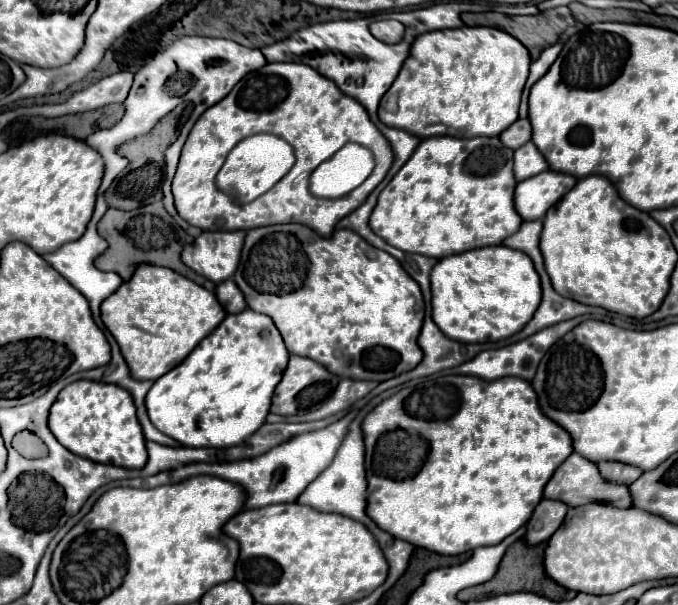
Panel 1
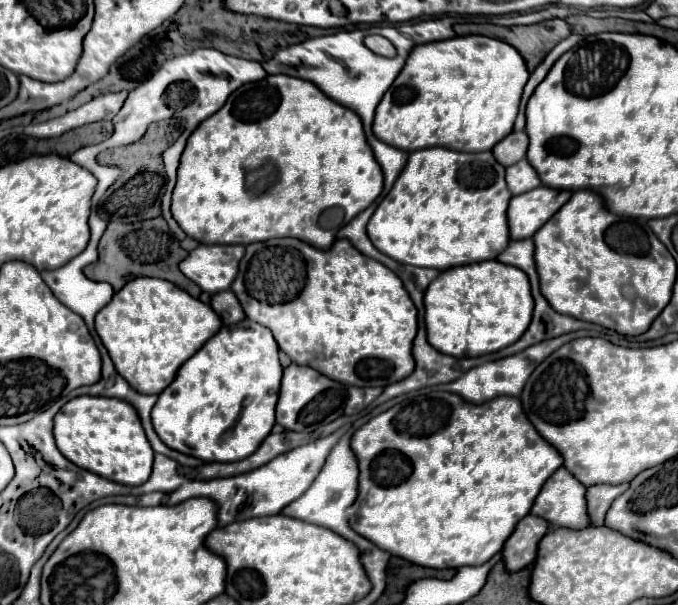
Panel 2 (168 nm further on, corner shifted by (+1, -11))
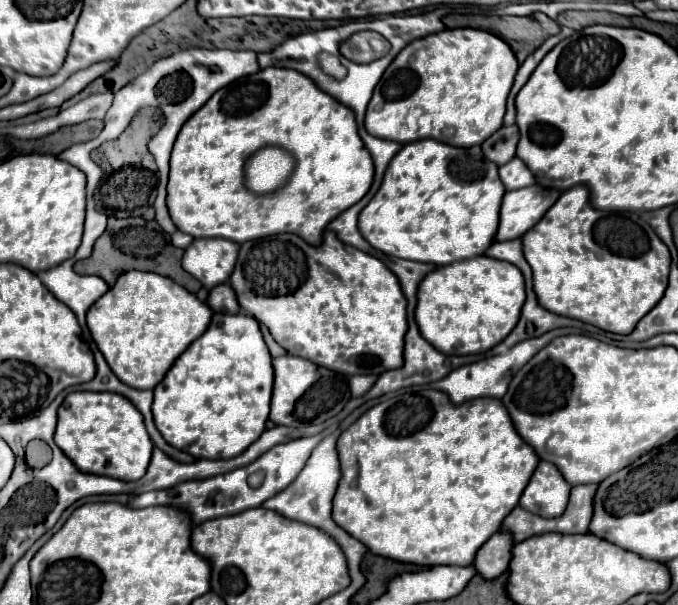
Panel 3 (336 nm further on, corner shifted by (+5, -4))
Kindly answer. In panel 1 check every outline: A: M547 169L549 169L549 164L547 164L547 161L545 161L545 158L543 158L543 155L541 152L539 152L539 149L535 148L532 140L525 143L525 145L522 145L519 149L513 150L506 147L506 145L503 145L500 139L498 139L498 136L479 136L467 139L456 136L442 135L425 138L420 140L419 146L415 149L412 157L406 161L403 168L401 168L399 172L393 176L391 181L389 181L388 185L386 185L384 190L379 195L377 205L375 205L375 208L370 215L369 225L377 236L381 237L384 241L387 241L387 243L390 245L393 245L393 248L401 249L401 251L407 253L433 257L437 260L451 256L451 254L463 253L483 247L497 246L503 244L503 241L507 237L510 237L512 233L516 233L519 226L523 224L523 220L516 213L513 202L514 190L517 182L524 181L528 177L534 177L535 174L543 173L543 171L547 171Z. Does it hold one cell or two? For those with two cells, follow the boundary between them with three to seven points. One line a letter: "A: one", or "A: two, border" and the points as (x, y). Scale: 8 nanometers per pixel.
A: two, border (514, 150), (511, 167), (516, 182)

